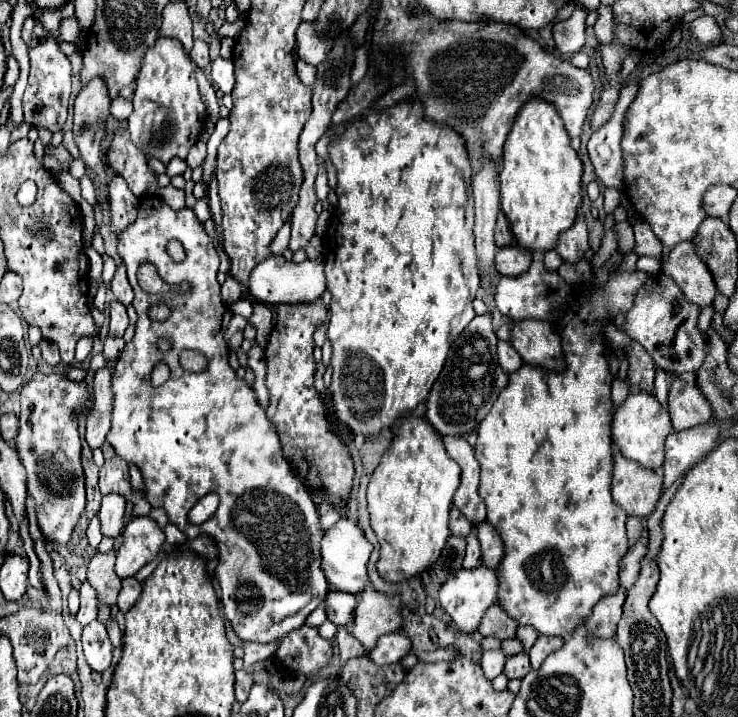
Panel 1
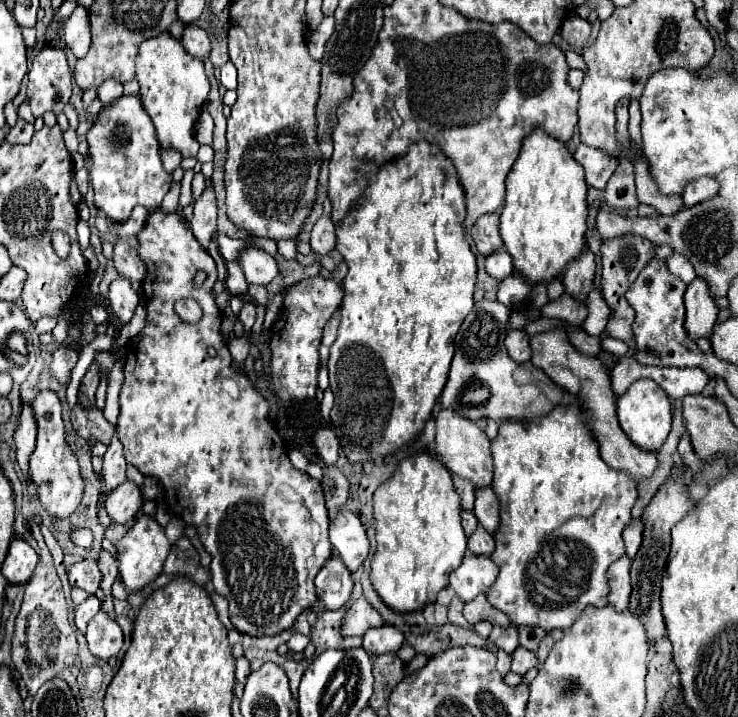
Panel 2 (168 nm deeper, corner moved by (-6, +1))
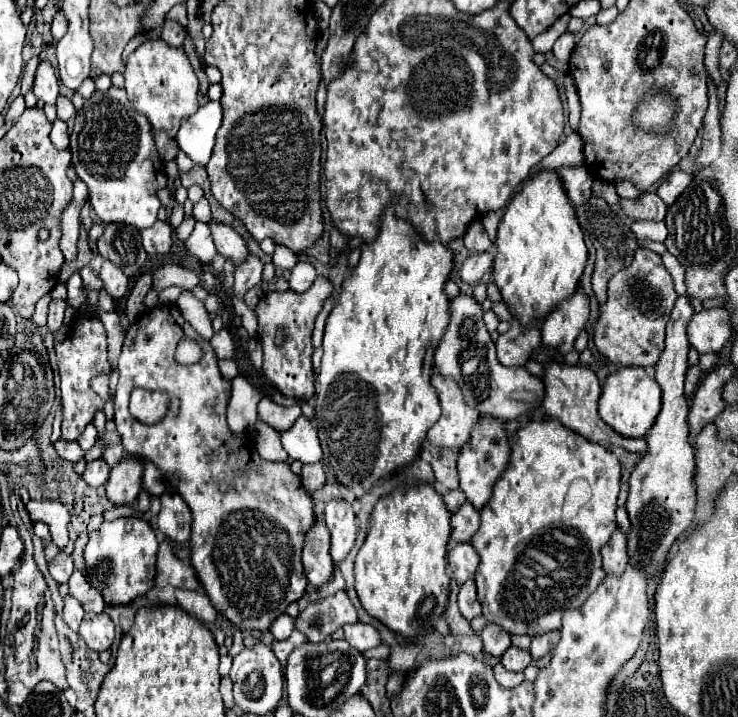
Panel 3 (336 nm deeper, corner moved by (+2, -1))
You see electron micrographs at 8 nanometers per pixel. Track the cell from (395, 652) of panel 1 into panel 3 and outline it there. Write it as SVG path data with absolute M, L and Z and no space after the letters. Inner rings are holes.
M352 623L352 625L344 625L344 639L358 649L360 653L364 653L366 649L378 647L380 645L380 635L372 625L364 625L364 623Z

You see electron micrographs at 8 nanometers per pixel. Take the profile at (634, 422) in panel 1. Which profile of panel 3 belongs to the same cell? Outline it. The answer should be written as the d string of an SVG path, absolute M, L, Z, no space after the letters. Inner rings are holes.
M620 367L618 371L606 377L598 403L598 415L620 435L644 437L648 433L648 427L652 427L652 423L656 421L658 411L660 411L660 387L656 379L652 379L642 367Z

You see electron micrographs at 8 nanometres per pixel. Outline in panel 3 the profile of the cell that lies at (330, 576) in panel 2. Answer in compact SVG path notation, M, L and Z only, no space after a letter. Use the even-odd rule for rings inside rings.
M318 517L316 523L308 529L302 549L302 563L310 585L320 587L330 581L334 563L330 557L330 533L326 529L324 517Z

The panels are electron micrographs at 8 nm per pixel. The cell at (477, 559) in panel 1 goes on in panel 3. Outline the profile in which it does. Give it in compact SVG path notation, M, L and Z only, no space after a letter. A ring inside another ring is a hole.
M466 499L454 513L450 513L452 519L452 533L450 533L450 543L466 543L470 541L472 533L476 527L480 527L480 517L478 509Z

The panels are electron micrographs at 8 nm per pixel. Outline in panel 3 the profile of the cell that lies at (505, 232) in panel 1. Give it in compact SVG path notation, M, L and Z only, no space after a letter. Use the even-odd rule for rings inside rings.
M474 221L466 231L466 247L470 253L482 253L492 249L492 241L488 239L480 221Z

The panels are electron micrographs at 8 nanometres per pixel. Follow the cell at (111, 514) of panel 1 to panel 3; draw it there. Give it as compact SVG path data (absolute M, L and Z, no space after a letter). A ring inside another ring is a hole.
M126 455L110 471L106 495L114 505L132 505L142 491L144 463L140 457Z

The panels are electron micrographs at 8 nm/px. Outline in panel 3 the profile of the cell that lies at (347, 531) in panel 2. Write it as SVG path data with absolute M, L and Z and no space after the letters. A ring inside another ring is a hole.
M334 499L326 505L324 517L328 531L332 535L332 545L330 545L332 561L340 563L350 553L356 539L356 515L350 503Z

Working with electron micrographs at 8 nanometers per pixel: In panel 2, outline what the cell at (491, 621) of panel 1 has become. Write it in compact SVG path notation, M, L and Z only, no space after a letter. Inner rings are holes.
M478 597L476 601L470 601L468 605L464 605L464 617L470 623L470 627L474 627L480 621L488 621L492 625L500 625L500 627L512 627L512 621L506 613L494 609L486 597Z

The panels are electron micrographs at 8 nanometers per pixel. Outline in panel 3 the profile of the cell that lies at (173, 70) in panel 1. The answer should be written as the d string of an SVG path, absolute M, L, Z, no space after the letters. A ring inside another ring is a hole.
M142 43L130 53L124 79L124 89L128 91L130 103L148 117L154 131L166 131L170 137L176 137L180 119L198 107L198 79L182 47L176 49L166 43Z

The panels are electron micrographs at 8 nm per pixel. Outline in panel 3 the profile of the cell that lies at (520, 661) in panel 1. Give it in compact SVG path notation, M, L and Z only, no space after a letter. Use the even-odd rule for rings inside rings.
M508 647L504 651L504 655L500 657L500 663L508 669L508 671L524 671L526 665L532 661L530 653L518 647Z

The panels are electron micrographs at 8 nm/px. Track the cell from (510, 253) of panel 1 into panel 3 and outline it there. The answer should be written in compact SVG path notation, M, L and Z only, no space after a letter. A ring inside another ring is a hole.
M476 253L476 255L470 255L464 259L464 263L460 265L458 273L460 273L460 279L464 283L470 283L470 285L476 285L480 281L480 277L492 267L492 255L490 253Z

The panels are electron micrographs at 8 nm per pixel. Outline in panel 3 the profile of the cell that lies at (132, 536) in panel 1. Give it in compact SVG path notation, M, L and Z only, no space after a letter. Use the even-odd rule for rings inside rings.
M120 517L104 521L98 531L88 533L84 547L84 565L88 583L98 589L106 605L130 605L134 599L146 595L156 579L158 539L148 521L136 517Z

